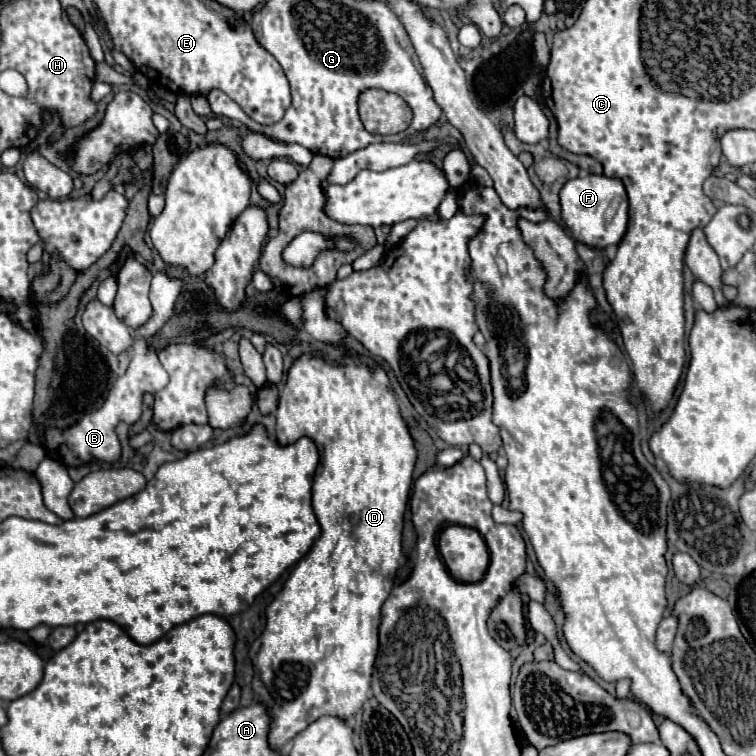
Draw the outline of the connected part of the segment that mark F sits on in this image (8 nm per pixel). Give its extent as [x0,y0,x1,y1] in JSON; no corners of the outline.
[560,174,628,248]

